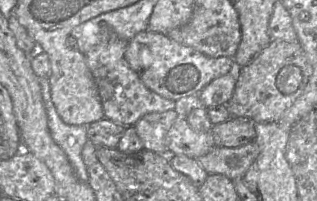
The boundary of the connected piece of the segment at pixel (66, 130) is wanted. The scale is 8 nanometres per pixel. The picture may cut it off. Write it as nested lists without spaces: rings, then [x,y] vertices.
[[[48,78],[39,79],[51,137],[67,155],[77,178],[88,183],[88,172],[82,159],[82,148],[88,141],[88,125],[68,125],[64,123],[52,101]]]

